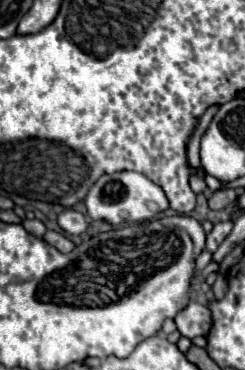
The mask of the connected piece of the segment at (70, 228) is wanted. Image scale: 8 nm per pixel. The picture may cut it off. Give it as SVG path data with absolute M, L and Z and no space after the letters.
M64 210L58 216L58 226L68 234L82 234L88 228L86 218L76 210Z

